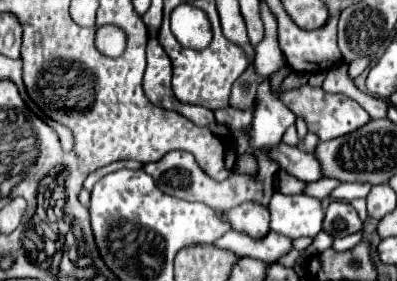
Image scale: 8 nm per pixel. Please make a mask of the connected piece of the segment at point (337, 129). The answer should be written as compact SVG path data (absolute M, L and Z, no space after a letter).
M303 86L299 90L289 90L279 94L279 98L283 102L287 102L287 106L297 112L297 116L303 116L307 120L307 126L311 132L315 132L319 136L319 140L333 140L339 136L345 136L361 126L365 126L371 116L359 106L359 102L355 102L353 98L345 96L345 94L327 94L323 92L323 88L313 88L313 86Z

